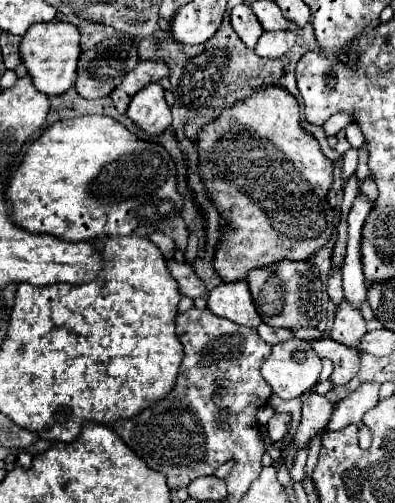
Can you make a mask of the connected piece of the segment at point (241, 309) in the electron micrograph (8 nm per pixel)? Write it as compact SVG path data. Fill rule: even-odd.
M231 281L221 283L219 287L211 289L207 297L207 307L225 319L231 319L245 327L259 327L261 317L255 311L247 281Z

